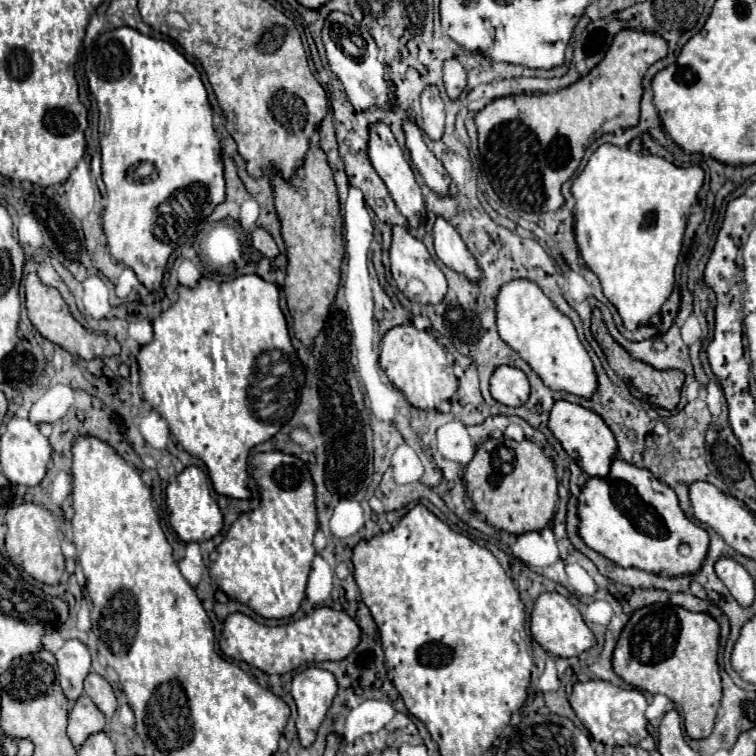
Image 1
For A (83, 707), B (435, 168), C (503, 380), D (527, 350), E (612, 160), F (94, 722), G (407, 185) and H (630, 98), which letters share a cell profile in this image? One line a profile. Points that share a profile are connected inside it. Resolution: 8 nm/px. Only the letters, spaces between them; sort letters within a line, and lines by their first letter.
A F
B
C
D
E
G
H

